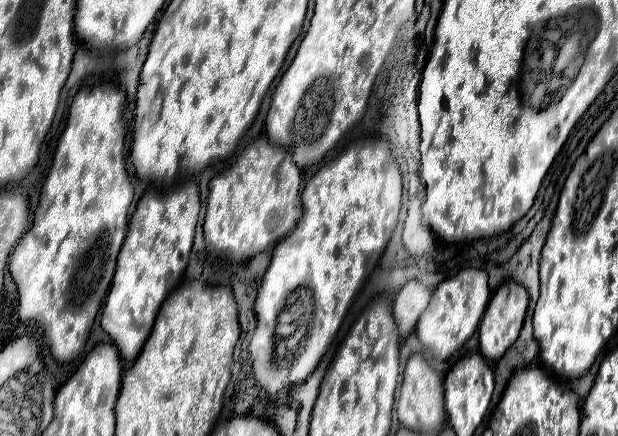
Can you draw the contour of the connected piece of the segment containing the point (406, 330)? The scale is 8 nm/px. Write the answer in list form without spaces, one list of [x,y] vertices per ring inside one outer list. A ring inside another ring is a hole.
[[[410,280],[394,298],[394,320],[400,336],[406,338],[416,326],[420,314],[426,310],[432,292],[418,280]]]

